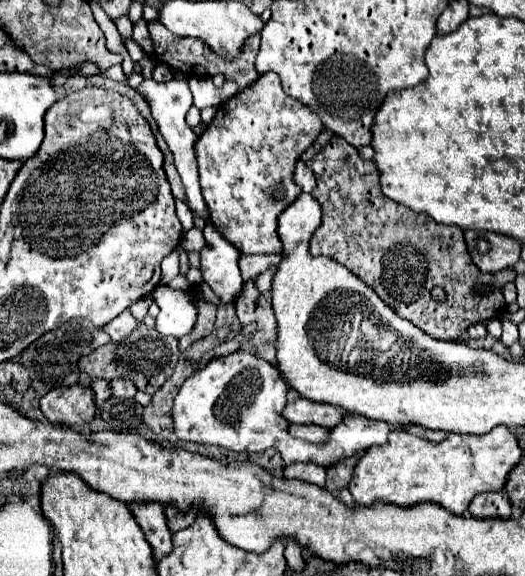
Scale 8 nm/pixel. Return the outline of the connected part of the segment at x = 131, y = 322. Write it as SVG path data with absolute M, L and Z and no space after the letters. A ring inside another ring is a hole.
M130 311L122 313L122 317L116 317L114 321L110 321L110 325L104 325L102 329L112 337L112 343L122 343L134 329L136 329L138 321L132 317Z

